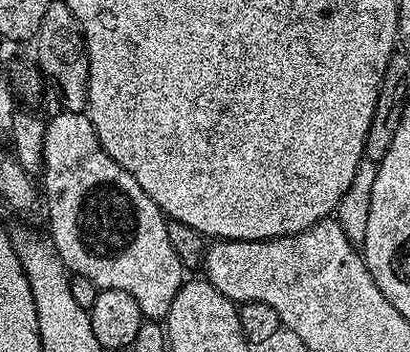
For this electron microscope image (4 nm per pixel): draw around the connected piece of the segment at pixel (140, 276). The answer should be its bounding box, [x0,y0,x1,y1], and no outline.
[41,110,185,320]

